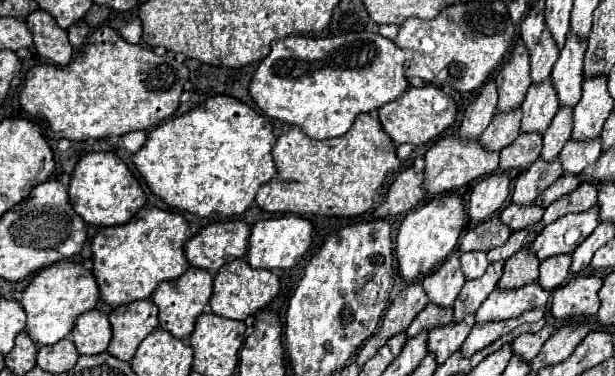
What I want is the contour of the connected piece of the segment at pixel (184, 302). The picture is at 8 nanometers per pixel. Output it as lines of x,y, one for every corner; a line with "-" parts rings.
188,268
178,280
162,282
162,286
158,286
152,294
152,302
158,306
160,328
180,340
188,338
194,330
196,318
206,310
210,296
212,296
212,274
208,274
202,268

